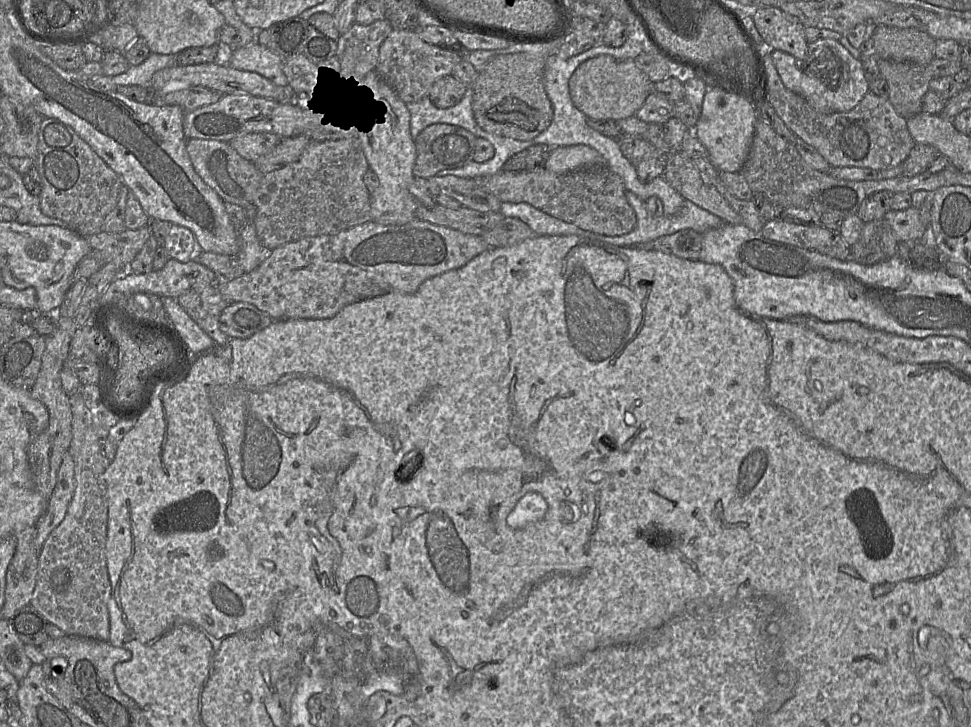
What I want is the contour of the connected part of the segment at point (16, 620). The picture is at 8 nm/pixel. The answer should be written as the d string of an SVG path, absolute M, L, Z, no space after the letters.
M31 605L18 610L8 622L24 644L39 648L49 639L45 630L48 622Z

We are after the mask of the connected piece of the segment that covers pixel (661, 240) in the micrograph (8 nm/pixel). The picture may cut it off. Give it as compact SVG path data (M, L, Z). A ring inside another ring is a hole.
M683 229L670 235L661 236L646 243L635 244L645 250L656 250L688 260L699 260L703 234L692 229Z

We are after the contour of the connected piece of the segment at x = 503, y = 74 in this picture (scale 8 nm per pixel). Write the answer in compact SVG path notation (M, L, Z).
M526 52L499 55L478 73L472 91L475 120L485 131L520 141L531 140L549 127L553 107L544 86L546 56Z

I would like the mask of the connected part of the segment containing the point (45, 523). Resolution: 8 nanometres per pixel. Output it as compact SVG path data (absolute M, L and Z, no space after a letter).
M67 450L63 455L57 474L57 481L48 501L47 509L36 524L37 533L34 547L38 553L41 552L50 533L64 519L68 506L72 501L76 486L74 467L73 457Z

